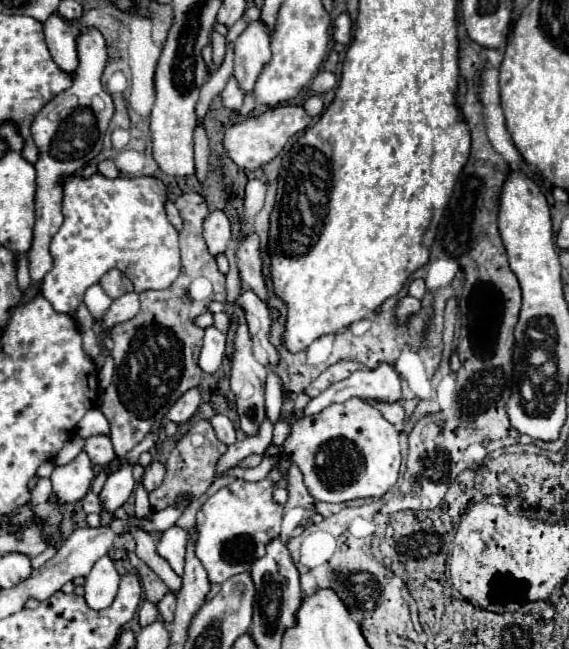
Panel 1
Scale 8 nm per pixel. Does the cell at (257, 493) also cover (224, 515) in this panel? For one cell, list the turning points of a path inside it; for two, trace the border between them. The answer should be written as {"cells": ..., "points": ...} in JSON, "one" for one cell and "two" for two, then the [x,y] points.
{"cells":"one","points":[[245,509]]}

